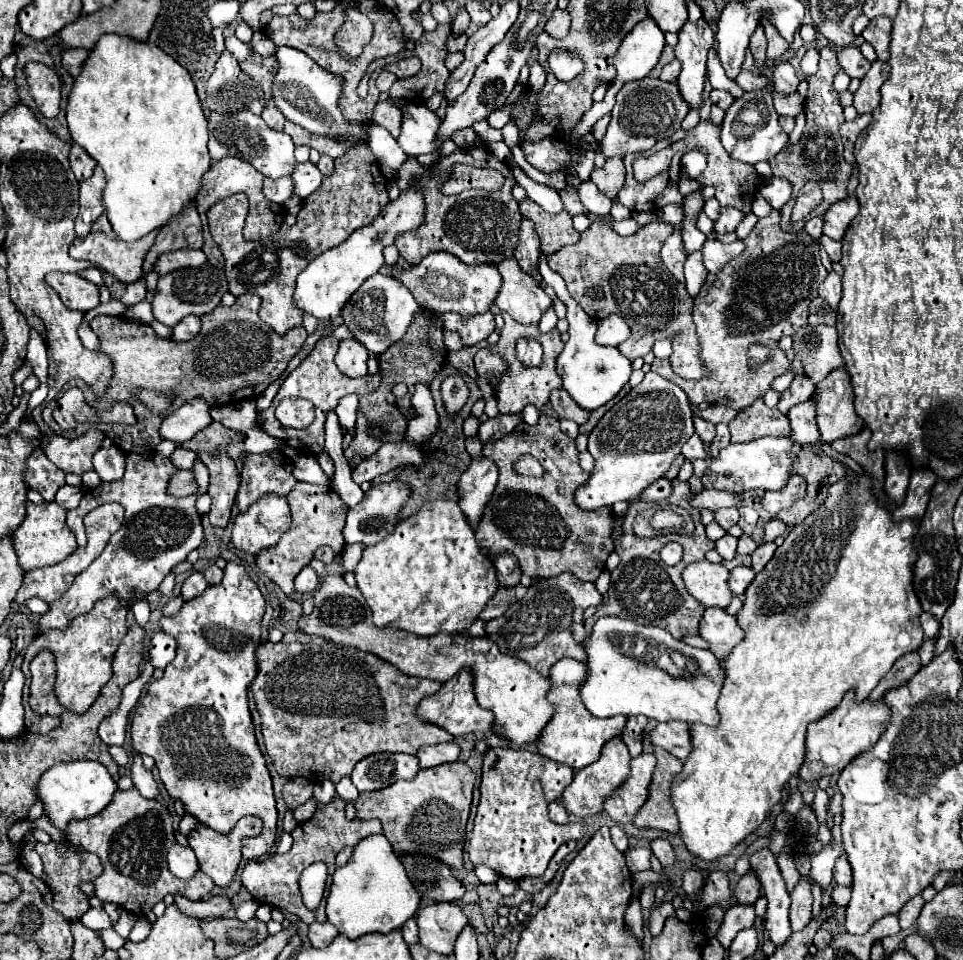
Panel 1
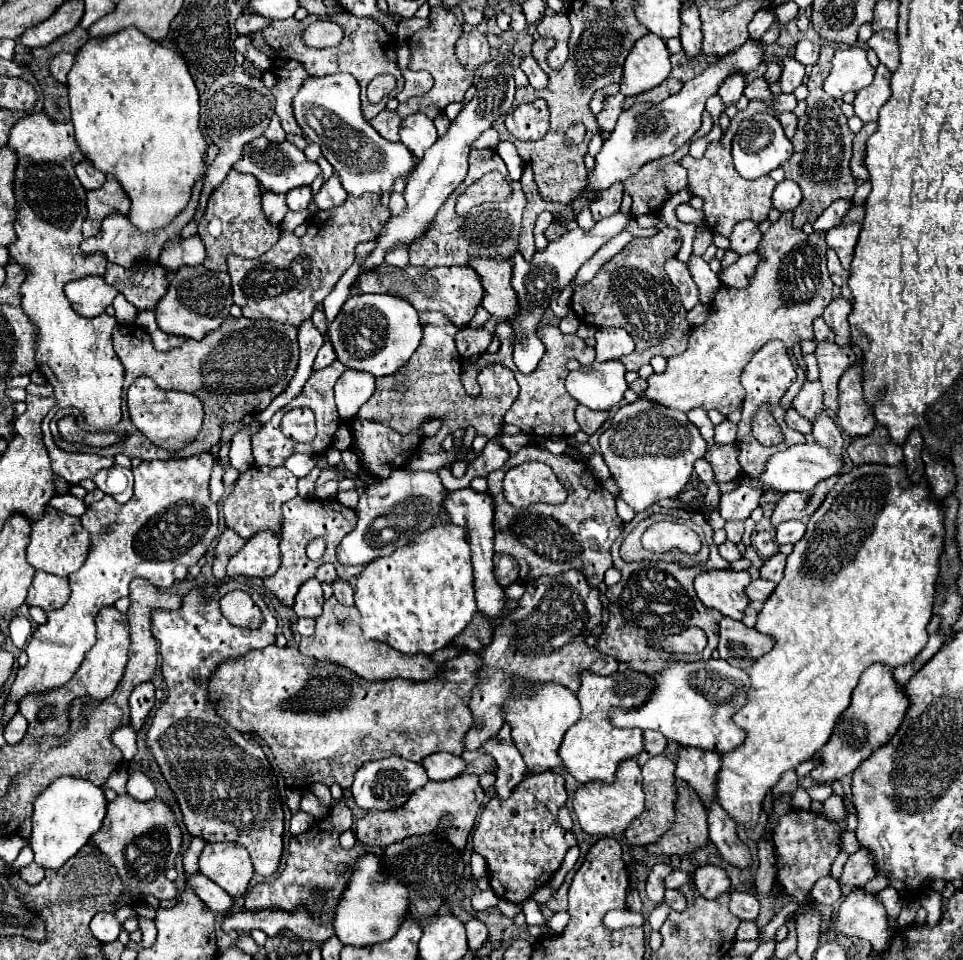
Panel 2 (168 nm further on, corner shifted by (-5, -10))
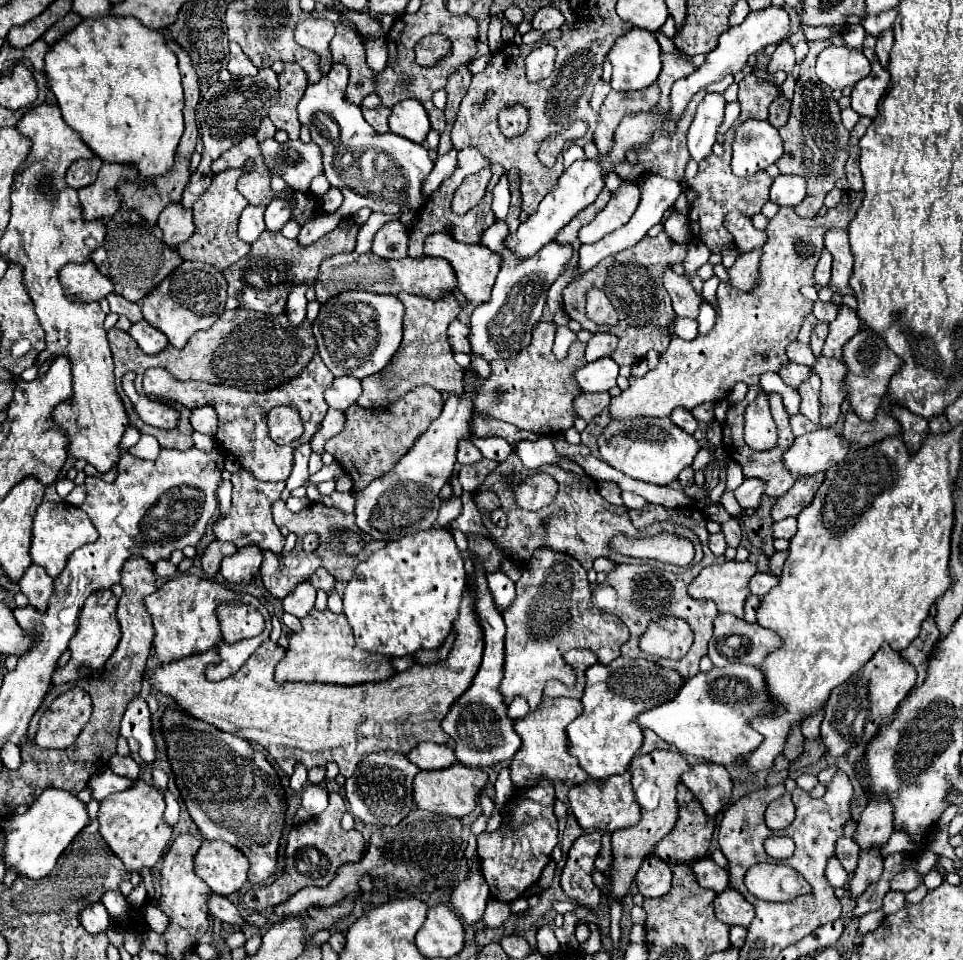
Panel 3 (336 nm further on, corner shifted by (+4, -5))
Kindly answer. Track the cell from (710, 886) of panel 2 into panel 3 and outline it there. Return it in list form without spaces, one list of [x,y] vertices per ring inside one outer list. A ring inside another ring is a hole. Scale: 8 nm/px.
[[[700,858],[700,860],[692,862],[690,866],[702,888],[712,890],[716,894],[720,894],[722,890],[728,888],[728,870],[720,868],[712,858]]]

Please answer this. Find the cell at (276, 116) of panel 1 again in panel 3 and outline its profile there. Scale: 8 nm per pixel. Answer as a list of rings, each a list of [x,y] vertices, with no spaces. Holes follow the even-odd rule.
[[[266,116],[266,118],[262,118],[262,122],[260,122],[260,128],[256,130],[256,140],[258,142],[262,142],[262,140],[266,140],[266,138],[274,138],[274,134],[276,134],[276,128],[274,128],[274,124],[272,124],[272,120]]]

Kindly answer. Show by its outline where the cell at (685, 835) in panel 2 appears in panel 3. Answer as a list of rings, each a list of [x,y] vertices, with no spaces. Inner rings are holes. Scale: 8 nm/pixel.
[[[680,782],[678,784],[678,820],[674,830],[662,838],[656,846],[654,846],[654,856],[664,860],[666,864],[684,864],[684,862],[692,862],[698,858],[704,858],[708,848],[710,848],[710,838],[714,832],[714,820],[708,818],[700,806],[700,802],[694,798],[694,794],[690,794],[690,790],[686,790],[686,786]]]

